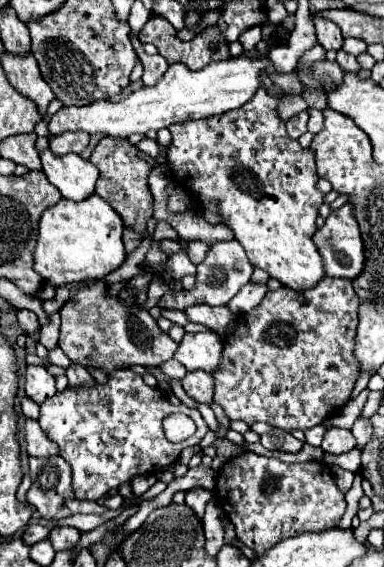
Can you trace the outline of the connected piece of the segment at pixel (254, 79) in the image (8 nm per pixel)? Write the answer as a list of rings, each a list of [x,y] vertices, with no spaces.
[[[229,58],[223,62],[209,64],[203,70],[189,70],[185,64],[171,64],[163,78],[155,86],[141,86],[133,90],[127,98],[117,102],[113,100],[95,100],[87,106],[63,106],[57,114],[47,118],[49,134],[59,136],[63,132],[87,132],[87,134],[105,134],[111,138],[127,138],[131,134],[147,134],[149,130],[161,130],[175,122],[209,118],[215,114],[223,114],[227,110],[235,110],[243,106],[259,88],[261,70],[273,78],[273,92],[283,94],[301,94],[303,84],[299,78],[291,74],[277,74],[269,62],[269,58]]]

